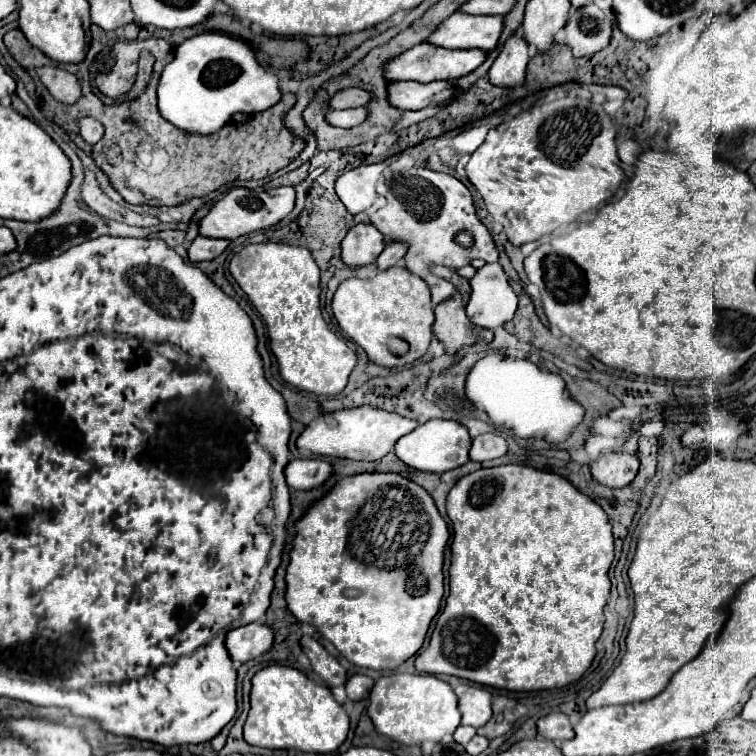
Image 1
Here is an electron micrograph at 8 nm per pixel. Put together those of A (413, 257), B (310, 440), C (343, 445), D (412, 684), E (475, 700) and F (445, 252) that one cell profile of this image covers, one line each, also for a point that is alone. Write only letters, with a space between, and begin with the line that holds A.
A F
B C
D
E

